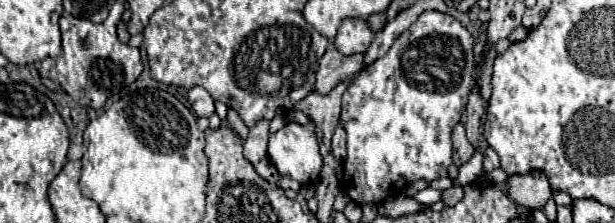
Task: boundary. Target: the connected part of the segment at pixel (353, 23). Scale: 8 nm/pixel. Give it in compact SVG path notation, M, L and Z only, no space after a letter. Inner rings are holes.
M347 17L341 21L333 43L343 55L353 55L353 53L365 53L371 39L373 39L373 31L365 19Z

